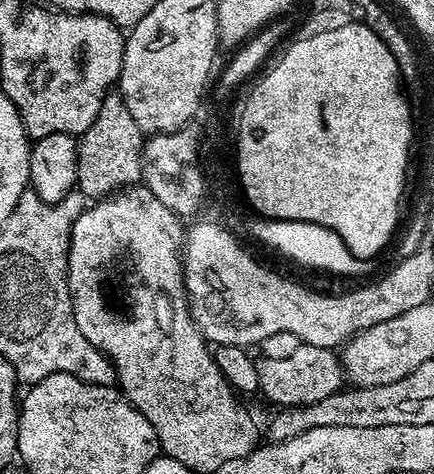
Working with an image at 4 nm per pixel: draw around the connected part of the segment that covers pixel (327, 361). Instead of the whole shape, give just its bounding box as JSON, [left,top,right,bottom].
[256,343,343,408]

